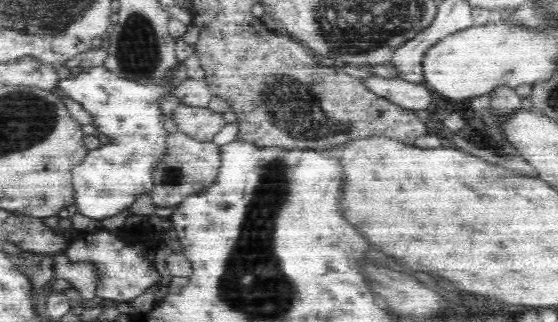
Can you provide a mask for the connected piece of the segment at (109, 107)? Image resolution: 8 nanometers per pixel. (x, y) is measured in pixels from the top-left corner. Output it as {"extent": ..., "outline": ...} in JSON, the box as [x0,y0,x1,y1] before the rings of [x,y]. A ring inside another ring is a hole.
{"extent":[58,65,168,221],"outline":[[[104,65],[83,68],[76,76],[71,75],[71,79],[60,80],[58,85],[85,105],[97,118],[93,126],[109,140],[108,144],[89,151],[69,173],[69,183],[75,191],[74,203],[77,205],[77,209],[69,209],[69,212],[78,211],[99,221],[110,218],[127,209],[137,195],[149,194],[151,169],[164,153],[163,141],[168,133],[162,126],[167,119],[158,103],[166,93],[155,85],[142,85],[115,75]]]}

